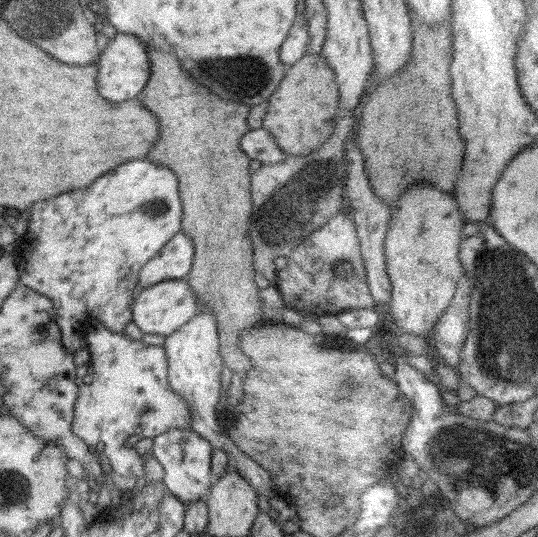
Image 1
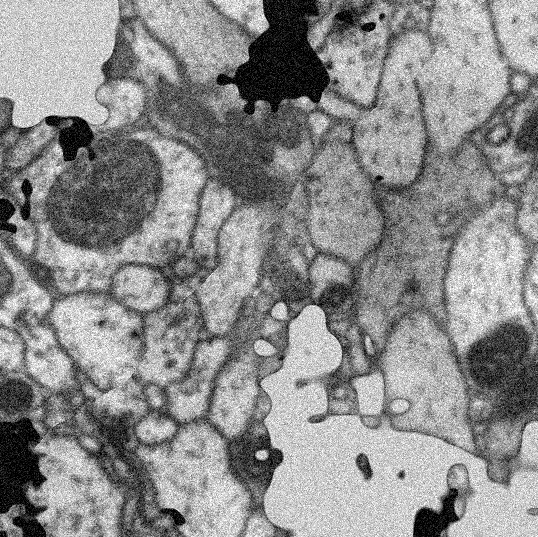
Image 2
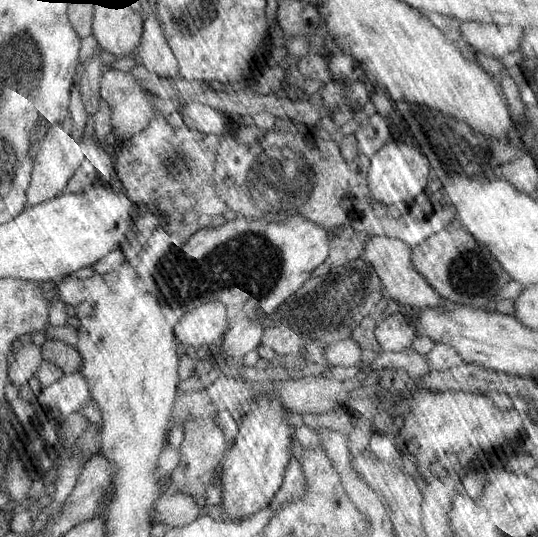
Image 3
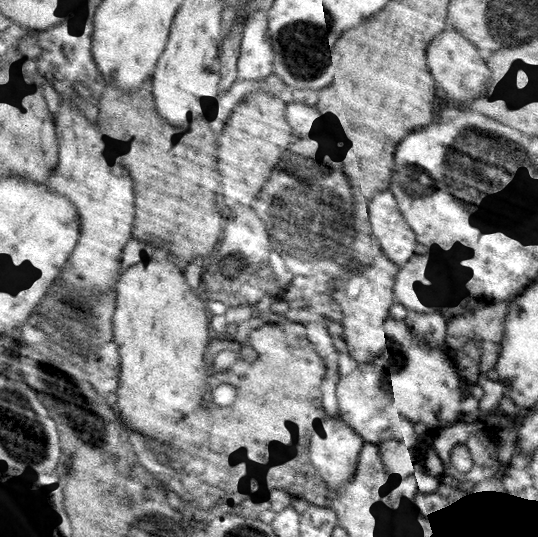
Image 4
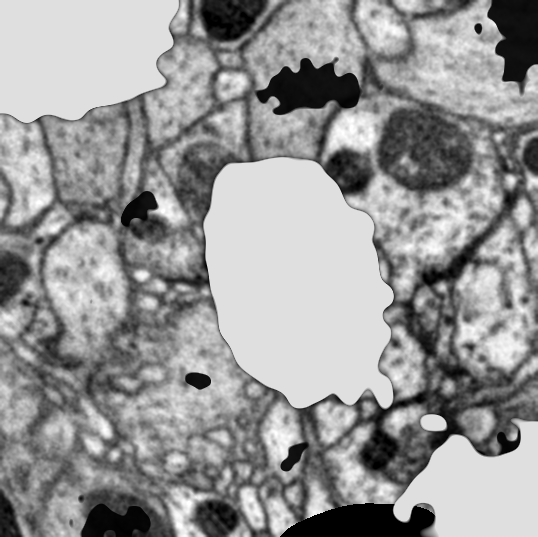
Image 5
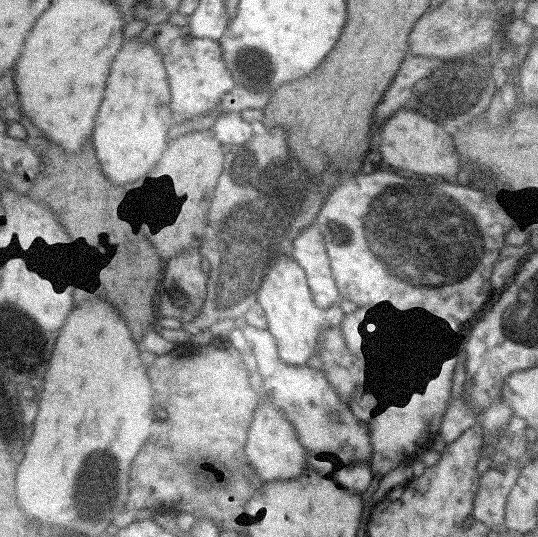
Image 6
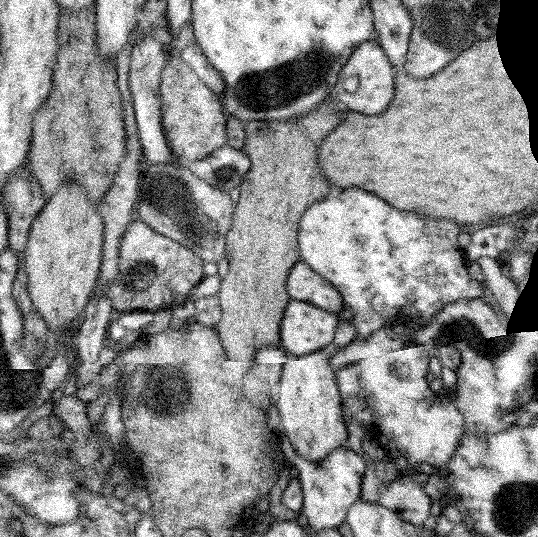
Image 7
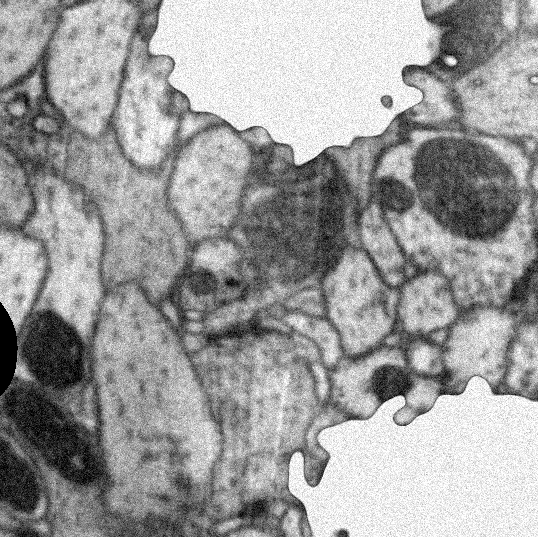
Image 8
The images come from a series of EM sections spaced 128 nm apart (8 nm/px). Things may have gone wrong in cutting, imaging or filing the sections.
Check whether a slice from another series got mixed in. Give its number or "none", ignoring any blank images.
3

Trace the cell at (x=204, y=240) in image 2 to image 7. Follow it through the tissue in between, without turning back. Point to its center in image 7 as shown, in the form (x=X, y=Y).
(x=304, y=284)

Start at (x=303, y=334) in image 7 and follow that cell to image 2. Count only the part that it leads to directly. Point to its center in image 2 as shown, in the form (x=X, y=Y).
(x=142, y=289)

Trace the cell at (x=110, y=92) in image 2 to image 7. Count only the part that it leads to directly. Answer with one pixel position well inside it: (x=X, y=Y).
(x=375, y=91)

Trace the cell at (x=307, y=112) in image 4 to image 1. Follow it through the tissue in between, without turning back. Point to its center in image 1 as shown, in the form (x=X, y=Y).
(x=258, y=144)

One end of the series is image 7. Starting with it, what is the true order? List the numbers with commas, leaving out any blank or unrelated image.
7, 1, 5, 4, 8, 6, 2

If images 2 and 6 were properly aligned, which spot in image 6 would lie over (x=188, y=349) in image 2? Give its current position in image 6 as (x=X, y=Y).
(x=323, y=374)

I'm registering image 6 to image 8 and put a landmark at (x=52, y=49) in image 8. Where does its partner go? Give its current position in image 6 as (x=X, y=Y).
(x=36, y=35)

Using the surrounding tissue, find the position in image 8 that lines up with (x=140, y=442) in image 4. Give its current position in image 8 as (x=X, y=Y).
(x=139, y=473)

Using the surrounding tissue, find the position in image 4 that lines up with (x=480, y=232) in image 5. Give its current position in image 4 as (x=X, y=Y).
(x=534, y=271)

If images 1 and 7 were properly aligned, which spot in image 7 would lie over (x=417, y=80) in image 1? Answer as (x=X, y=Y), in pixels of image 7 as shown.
(x=74, y=98)

